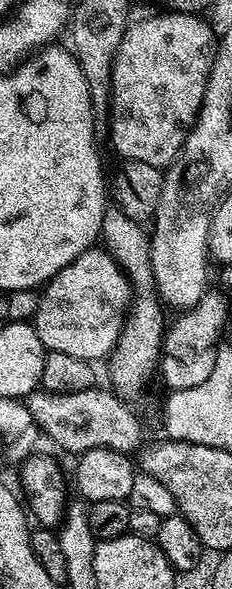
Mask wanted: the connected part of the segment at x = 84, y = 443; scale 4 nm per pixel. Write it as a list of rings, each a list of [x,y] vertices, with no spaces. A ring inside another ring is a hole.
[[[96,387],[71,393],[49,393],[39,389],[28,397],[26,407],[38,428],[45,435],[48,434],[59,448],[73,455],[83,454],[91,448],[134,452],[142,442],[136,415],[118,394],[101,389]]]

